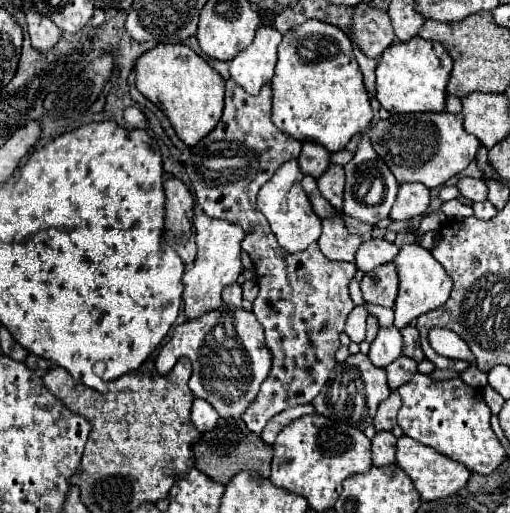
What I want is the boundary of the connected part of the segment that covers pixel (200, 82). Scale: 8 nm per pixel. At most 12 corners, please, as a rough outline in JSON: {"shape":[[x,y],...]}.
{"shape":[[184,44],[136,60],[136,88],[194,146],[218,124],[224,78]]}

